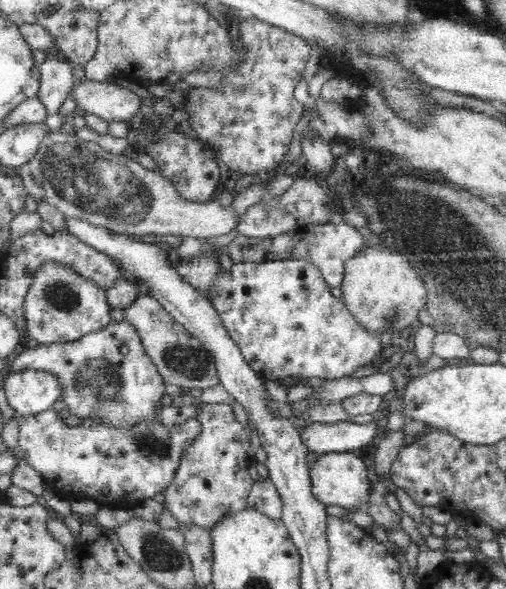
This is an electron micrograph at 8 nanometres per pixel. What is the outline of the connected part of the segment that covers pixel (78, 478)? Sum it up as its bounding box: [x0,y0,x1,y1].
[18,409,203,510]

